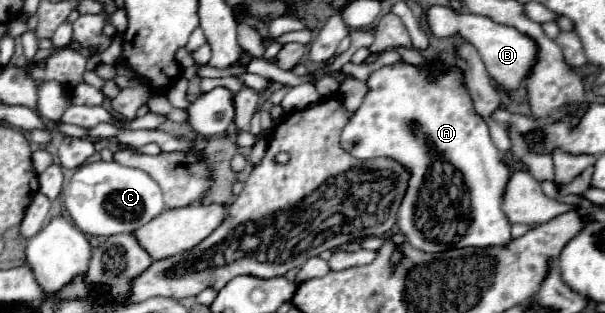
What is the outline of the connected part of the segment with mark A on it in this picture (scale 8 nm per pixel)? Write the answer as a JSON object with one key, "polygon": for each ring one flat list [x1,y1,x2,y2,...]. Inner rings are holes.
{"polygon":[[405,62,385,66,371,74,367,80,369,92,361,108,343,128,341,146,361,160,387,156,409,168,411,180,399,208,397,226,411,246,423,252,445,252,451,248,467,246,509,246,509,242,513,242,511,222,501,210,509,170,501,162,499,150,491,142,487,124,473,108,471,96,465,88,465,76,459,68,451,68,451,72,437,76,437,82,433,84,425,78,427,74,431,74,429,68,411,66]]}

